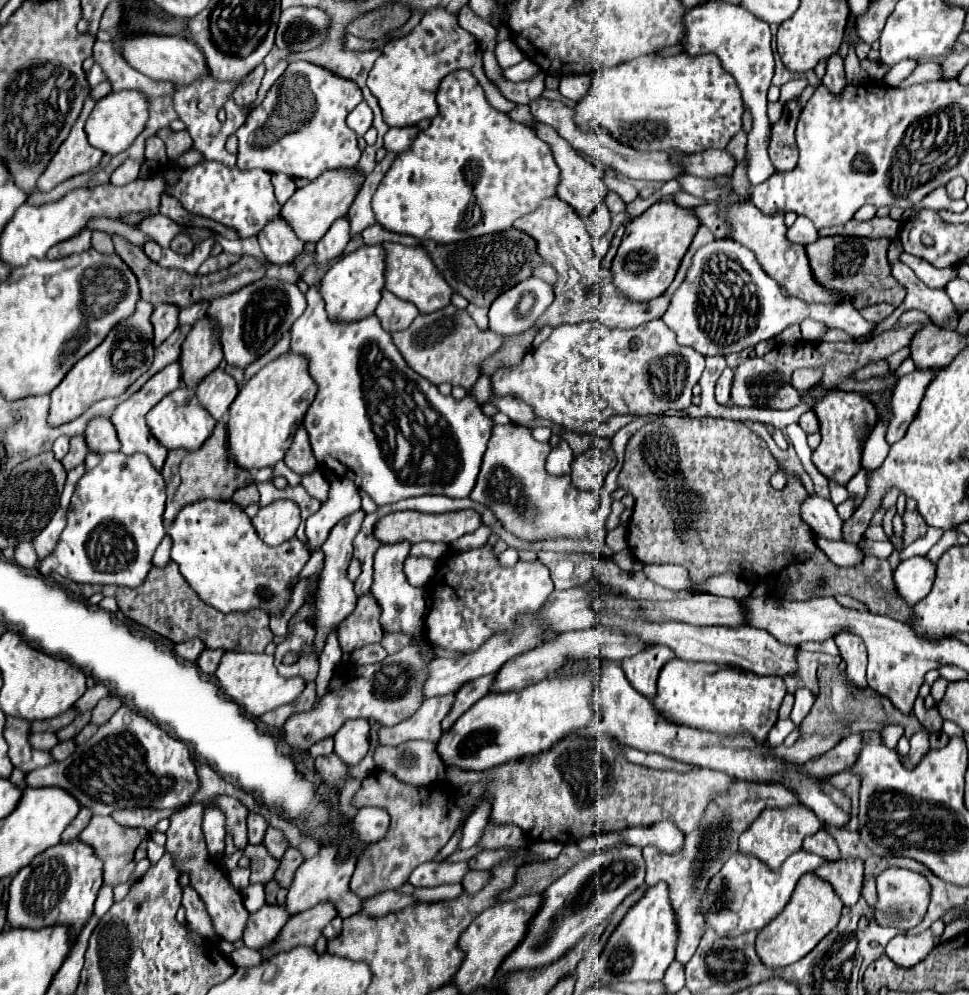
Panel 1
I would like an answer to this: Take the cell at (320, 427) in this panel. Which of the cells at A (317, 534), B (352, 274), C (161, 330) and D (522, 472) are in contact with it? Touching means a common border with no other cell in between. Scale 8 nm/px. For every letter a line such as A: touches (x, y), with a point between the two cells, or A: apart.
A: touches (349, 479)
B: touches (333, 318)
C: apart
D: touches (481, 461)

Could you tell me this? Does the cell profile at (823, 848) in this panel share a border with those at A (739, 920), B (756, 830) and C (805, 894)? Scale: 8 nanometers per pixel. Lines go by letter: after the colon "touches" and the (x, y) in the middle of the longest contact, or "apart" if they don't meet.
A: touches (815, 854)
B: touches (810, 835)
C: apart

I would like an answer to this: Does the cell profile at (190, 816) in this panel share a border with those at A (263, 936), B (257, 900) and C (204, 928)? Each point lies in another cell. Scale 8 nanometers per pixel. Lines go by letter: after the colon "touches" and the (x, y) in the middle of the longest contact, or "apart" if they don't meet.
A: touches (246, 926)
B: touches (243, 903)
C: touches (206, 910)

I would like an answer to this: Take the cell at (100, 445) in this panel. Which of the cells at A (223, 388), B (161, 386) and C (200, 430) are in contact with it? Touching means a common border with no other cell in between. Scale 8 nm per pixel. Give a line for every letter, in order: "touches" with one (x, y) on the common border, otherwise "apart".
A: apart
B: touches (116, 433)
C: apart

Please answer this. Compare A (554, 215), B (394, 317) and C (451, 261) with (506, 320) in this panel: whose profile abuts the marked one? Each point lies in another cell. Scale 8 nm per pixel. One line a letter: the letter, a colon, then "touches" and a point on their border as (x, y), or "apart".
A: touches (547, 306)
B: apart
C: touches (509, 289)

